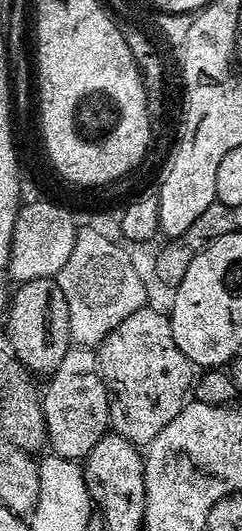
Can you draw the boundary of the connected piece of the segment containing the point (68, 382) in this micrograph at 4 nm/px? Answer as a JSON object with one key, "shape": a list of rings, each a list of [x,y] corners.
{"shape":[[[72,348],[47,382],[40,397],[49,449],[54,449],[51,451],[60,458],[84,460],[110,426],[110,395],[98,367],[97,353],[90,348]]]}

